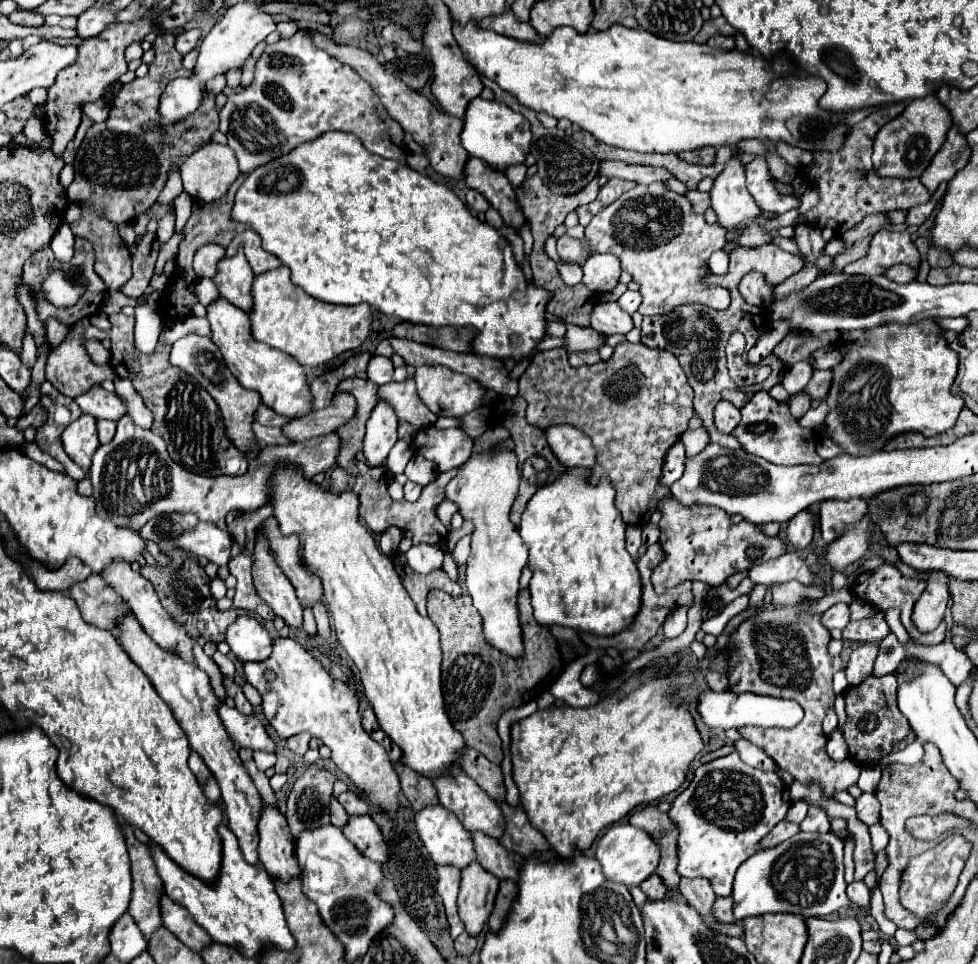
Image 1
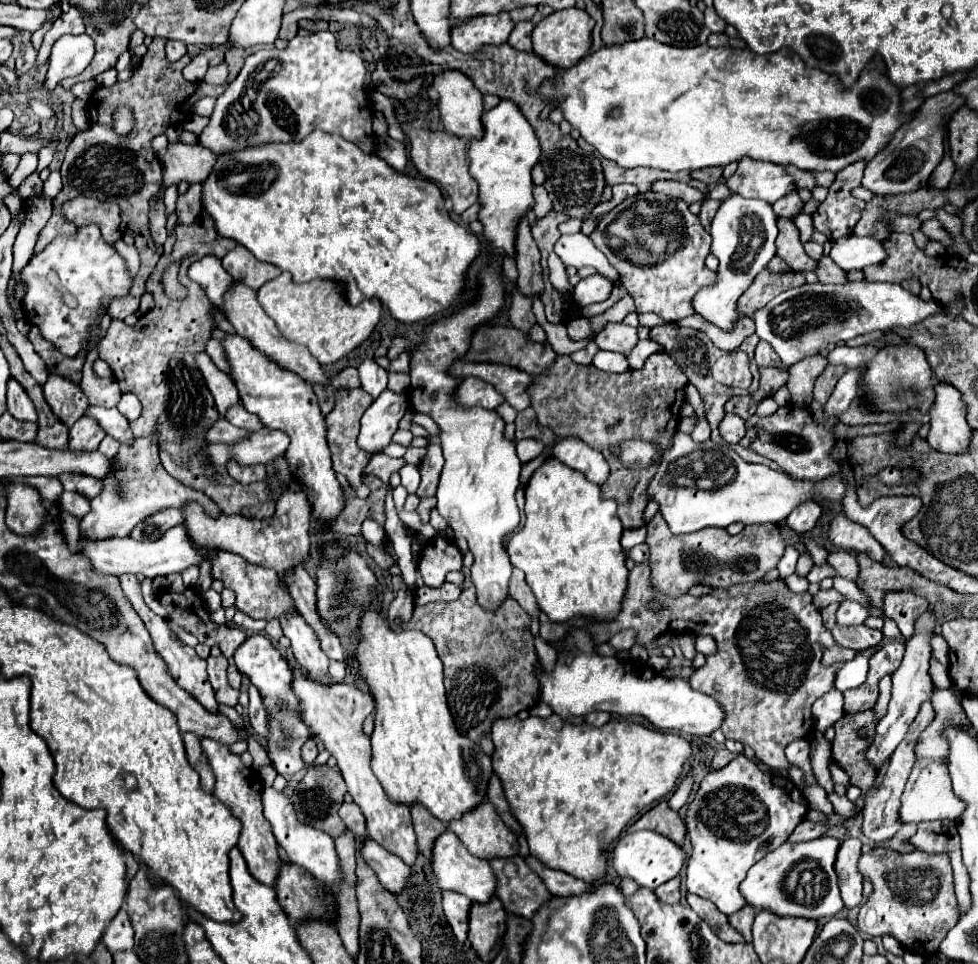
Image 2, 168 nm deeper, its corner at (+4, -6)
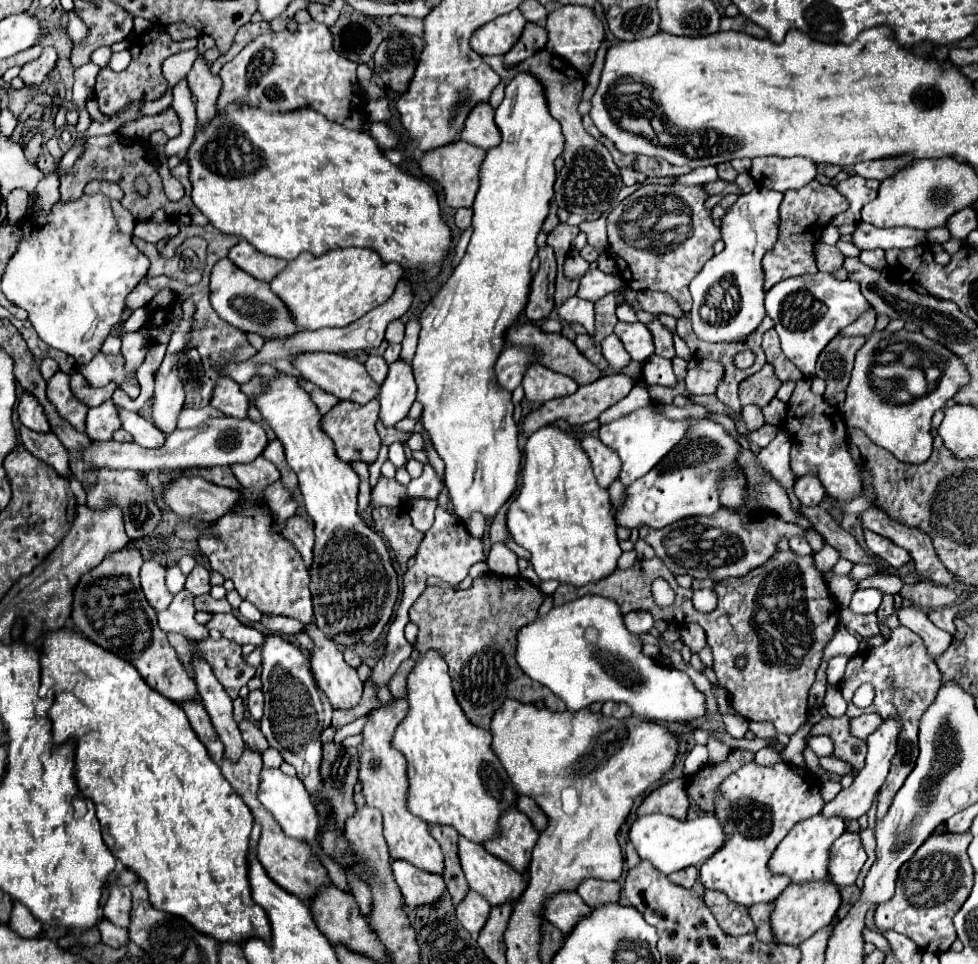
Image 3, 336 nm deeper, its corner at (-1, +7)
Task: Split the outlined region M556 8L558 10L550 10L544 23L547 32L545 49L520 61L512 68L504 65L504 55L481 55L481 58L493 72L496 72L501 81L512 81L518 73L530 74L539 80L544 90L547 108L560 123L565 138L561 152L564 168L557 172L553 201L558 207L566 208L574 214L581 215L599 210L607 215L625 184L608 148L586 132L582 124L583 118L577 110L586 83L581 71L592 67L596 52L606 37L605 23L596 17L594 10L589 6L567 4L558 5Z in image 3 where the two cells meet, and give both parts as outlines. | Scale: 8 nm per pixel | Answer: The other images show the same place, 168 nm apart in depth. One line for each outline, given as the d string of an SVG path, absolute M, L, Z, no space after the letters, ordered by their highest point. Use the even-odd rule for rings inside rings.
M579 4L556 6L558 10L550 10L544 27L547 32L545 49L555 56L561 56L576 70L583 71L592 67L597 50L606 37L604 22L600 21L592 7Z
M548 49L536 52L512 68L504 65L504 55L481 55L481 58L493 72L496 72L501 81L512 81L518 73L530 74L539 80L544 90L547 108L553 118L560 123L562 135L565 138L563 152L561 152L564 168L557 172L553 201L558 207L566 208L574 214L581 215L599 210L607 215L625 184L608 148L599 139L597 140L586 132L582 124L583 118L577 109L583 96L586 80L582 77L581 71L573 68L561 56L550 53Z

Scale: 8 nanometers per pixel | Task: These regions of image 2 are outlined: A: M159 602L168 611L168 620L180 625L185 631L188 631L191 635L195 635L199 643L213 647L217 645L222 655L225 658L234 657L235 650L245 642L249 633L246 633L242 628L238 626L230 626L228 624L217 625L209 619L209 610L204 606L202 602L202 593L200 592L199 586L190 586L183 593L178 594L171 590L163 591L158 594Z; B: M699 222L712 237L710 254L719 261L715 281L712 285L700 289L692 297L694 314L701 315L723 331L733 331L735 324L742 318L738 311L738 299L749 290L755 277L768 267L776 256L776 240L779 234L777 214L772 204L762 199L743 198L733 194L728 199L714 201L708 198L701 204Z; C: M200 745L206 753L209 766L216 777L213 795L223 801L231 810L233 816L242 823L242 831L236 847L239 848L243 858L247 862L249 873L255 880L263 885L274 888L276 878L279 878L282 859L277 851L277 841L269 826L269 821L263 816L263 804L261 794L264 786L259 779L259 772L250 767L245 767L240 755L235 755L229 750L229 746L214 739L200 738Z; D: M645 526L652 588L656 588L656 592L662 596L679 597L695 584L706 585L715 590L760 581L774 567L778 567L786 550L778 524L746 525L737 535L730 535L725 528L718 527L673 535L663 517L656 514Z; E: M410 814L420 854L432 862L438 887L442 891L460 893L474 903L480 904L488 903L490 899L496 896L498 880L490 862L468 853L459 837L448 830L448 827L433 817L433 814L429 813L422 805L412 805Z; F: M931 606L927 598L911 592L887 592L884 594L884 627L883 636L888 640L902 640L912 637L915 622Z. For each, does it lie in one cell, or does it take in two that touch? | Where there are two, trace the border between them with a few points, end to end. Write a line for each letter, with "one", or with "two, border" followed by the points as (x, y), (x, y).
A: one
B: two, border (722, 202), (710, 222), (710, 231)
C: one
D: one
E: two, border (447, 830), (431, 846), (432, 861)
F: two, border (886, 617), (889, 616), (894, 620), (903, 638)

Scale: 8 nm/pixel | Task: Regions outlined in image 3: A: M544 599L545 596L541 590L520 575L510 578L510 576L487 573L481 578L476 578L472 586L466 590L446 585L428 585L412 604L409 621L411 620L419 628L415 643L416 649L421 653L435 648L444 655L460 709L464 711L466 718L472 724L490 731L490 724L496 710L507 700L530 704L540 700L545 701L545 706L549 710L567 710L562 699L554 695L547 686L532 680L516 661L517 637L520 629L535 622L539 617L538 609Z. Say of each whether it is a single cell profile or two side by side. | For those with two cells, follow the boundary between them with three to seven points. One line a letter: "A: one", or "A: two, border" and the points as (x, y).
A: one

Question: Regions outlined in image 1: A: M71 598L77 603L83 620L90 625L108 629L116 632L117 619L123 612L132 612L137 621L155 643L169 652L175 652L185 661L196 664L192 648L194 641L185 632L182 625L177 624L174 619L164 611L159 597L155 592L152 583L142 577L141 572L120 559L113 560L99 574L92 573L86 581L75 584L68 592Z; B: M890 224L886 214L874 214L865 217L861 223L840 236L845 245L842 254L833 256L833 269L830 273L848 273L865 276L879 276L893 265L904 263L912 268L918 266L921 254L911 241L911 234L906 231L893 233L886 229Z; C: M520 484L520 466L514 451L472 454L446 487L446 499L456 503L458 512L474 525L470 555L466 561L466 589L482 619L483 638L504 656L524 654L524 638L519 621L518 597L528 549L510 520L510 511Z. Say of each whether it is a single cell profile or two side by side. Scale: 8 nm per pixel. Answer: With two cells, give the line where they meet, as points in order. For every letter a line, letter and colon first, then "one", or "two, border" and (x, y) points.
A: two, border (97, 574), (122, 598), (131, 611)
B: two, border (885, 228), (878, 230), (870, 238), (866, 252), (851, 261), (843, 269), (844, 271)
C: one

